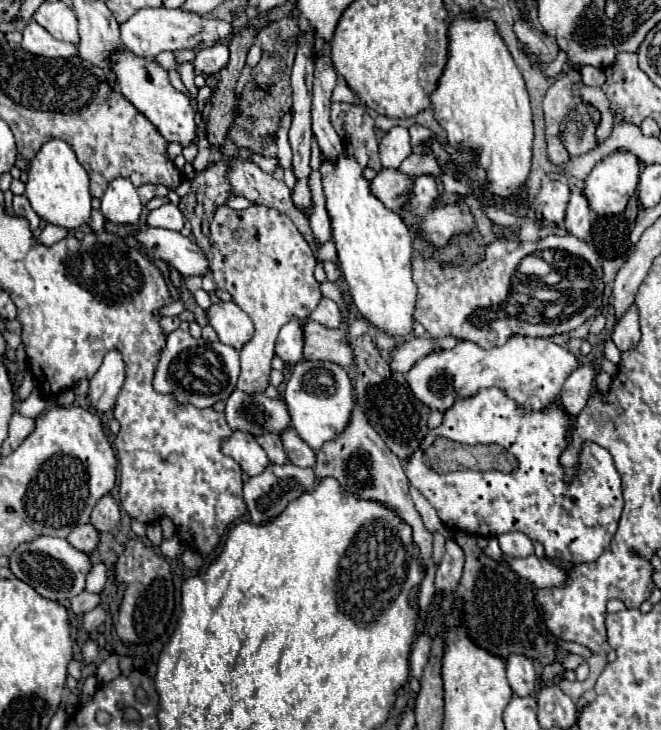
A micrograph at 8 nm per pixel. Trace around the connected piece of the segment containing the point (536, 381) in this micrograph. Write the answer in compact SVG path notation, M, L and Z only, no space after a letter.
M515 335L505 345L487 351L471 341L459 341L449 351L429 353L419 359L405 373L405 379L413 395L421 403L429 405L429 409L433 411L445 413L453 407L455 401L469 399L477 395L479 389L499 387L509 399L517 403L517 407L525 409L527 413L535 413L543 411L545 407L551 407L557 401L567 375L571 375L575 367L579 367L579 361L565 347L545 337Z

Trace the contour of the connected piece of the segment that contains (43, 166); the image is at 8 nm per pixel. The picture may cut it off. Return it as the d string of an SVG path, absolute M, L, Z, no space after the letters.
M49 139L41 145L37 155L29 165L27 179L27 199L31 201L33 211L47 223L61 225L67 229L81 227L89 223L91 215L91 195L89 195L89 175L83 165L77 161L75 151L61 139Z

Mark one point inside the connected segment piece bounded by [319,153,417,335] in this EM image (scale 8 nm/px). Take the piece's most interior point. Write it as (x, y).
(374, 245)

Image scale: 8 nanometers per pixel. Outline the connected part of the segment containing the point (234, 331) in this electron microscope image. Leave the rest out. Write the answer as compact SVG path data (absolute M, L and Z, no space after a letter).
M235 303L211 305L207 309L207 317L213 329L217 331L219 341L235 347L237 351L255 333L255 327L251 327L249 315L243 309L239 309Z

